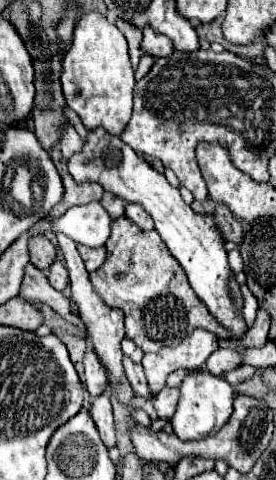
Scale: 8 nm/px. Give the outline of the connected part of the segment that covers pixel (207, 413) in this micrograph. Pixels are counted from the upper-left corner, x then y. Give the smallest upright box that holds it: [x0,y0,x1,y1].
[170,368,234,440]

